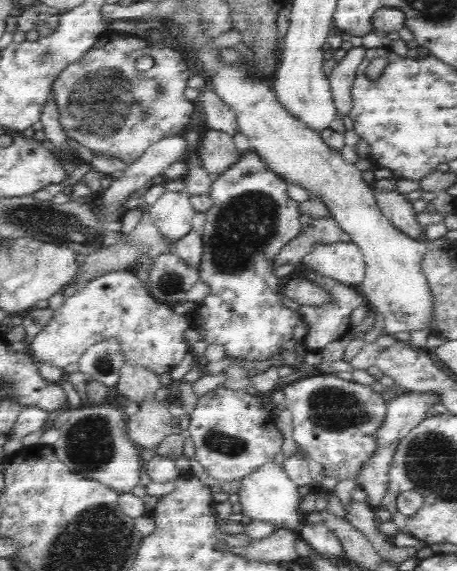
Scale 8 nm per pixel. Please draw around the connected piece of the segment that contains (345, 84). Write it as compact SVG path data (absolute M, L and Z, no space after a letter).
M363 45L352 47L347 52L347 56L337 63L331 76L328 77L337 118L343 118L350 114L352 106L350 91L354 80L354 73L363 61L367 51L368 49Z

